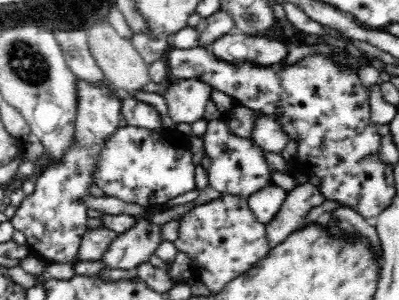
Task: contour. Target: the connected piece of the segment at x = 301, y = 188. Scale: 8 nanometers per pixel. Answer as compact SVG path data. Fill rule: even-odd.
M299 184L286 193L283 205L277 215L266 223L265 235L269 247L277 247L283 243L290 233L303 227L308 212L317 205L325 203L327 196L321 193L321 187L309 184Z

